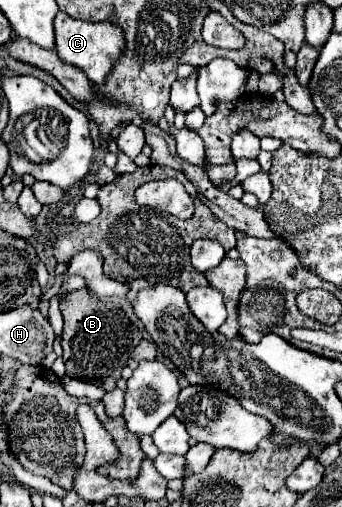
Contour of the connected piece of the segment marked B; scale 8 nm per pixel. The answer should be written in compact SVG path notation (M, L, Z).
M88 288L66 294L60 300L60 312L64 318L60 344L64 348L62 360L66 364L66 374L76 380L90 382L102 390L116 388L122 368L126 366L132 350L142 340L142 330L132 326L118 304L94 298L88 294Z

